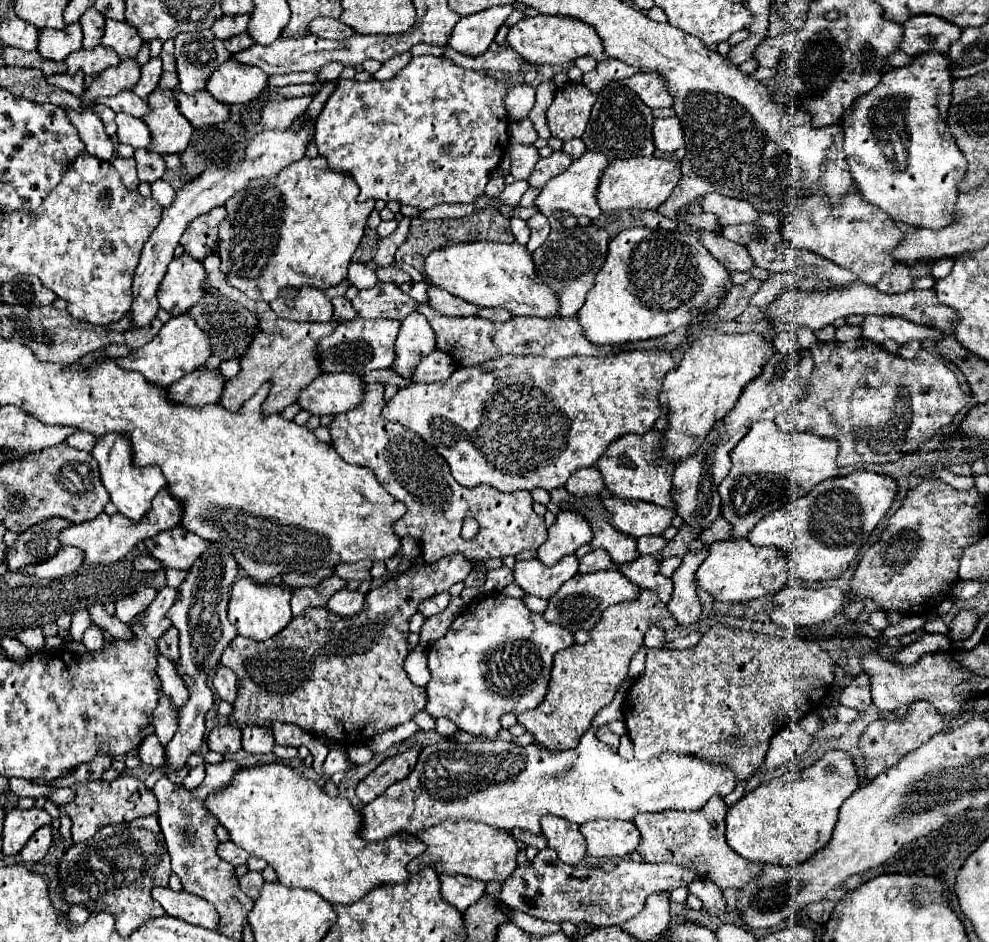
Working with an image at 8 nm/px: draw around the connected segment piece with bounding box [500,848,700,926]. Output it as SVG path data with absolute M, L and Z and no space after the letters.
M544 848L530 862L530 866L518 866L510 878L504 880L500 900L520 912L528 912L530 916L564 922L570 920L574 924L596 924L596 926L612 926L624 924L628 918L634 918L646 898L654 892L674 890L680 886L690 886L698 880L698 872L678 864L648 864L648 862L620 862L610 874L602 872L598 866L570 866L560 862L556 850Z

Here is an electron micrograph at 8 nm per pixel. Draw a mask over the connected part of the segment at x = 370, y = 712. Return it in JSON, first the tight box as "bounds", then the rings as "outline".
{"bounds":[220,554,472,748],"outline":[[[464,554],[444,556],[438,562],[422,564],[370,590],[362,612],[352,618],[340,618],[326,608],[308,608],[300,616],[294,616],[288,628],[268,642],[252,642],[250,638],[236,636],[226,646],[220,660],[238,676],[238,696],[232,704],[234,720],[242,726],[270,726],[272,722],[296,724],[314,738],[330,740],[346,748],[368,744],[376,734],[412,720],[426,708],[426,690],[412,684],[404,670],[404,660],[408,656],[408,622],[422,600],[446,592],[470,572],[472,562]]]}

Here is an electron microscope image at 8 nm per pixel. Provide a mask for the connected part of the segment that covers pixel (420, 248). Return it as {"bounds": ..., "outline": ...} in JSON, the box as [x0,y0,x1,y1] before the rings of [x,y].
{"bounds":[396,210,514,274],"outline":[[[478,210],[474,216],[460,218],[460,220],[422,220],[422,218],[412,218],[410,232],[406,236],[406,242],[396,250],[396,262],[406,262],[412,264],[418,272],[424,274],[424,260],[430,252],[446,248],[456,242],[482,242],[482,240],[492,240],[492,242],[514,242],[514,236],[510,232],[508,218],[502,216],[498,210]]]}

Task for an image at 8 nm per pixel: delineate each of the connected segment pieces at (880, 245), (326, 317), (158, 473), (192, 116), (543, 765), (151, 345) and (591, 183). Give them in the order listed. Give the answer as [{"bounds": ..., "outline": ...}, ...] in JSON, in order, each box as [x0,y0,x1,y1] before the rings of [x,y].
[{"bounds":[782,188,902,286],"outline":[[[852,188],[852,194],[844,196],[840,206],[828,206],[828,200],[820,192],[812,192],[804,198],[804,208],[784,208],[784,228],[782,236],[800,250],[814,252],[834,264],[860,274],[864,284],[874,286],[886,272],[892,272],[896,260],[892,256],[894,248],[902,242],[902,230],[870,202],[864,202],[860,192]]]},{"bounds":[270,286,332,322],"outline":[[[304,286],[294,296],[294,308],[284,306],[284,298],[276,298],[270,302],[270,308],[286,320],[300,320],[300,322],[330,322],[332,320],[332,302],[326,294],[318,288]]]},{"bounds":[92,432,166,522],"outline":[[[112,432],[98,438],[96,446],[92,450],[92,456],[98,462],[100,480],[106,486],[106,490],[112,498],[112,504],[118,508],[120,514],[138,522],[150,510],[152,498],[166,486],[166,478],[158,466],[146,466],[146,468],[134,466],[132,454],[134,454],[132,442],[128,438],[116,438],[116,434],[112,434]]]},{"bounds":[174,90,230,128],"outline":[[[180,90],[174,92],[176,100],[178,100],[178,108],[180,112],[188,118],[188,122],[194,128],[204,128],[204,126],[212,126],[212,124],[222,124],[228,120],[230,116],[230,106],[218,102],[216,98],[212,98],[208,92],[200,92],[196,96],[188,96],[188,94],[180,94]]]},{"bounds":[360,730,736,840],"outline":[[[588,730],[580,744],[572,750],[550,752],[542,744],[516,746],[512,742],[502,740],[480,740],[468,744],[456,744],[448,738],[432,744],[420,752],[420,758],[408,778],[392,784],[380,798],[366,804],[362,814],[360,836],[364,840],[386,840],[398,834],[418,834],[436,822],[444,822],[448,818],[454,820],[478,820],[486,822],[500,830],[522,828],[532,834],[540,834],[540,818],[546,814],[560,816],[574,824],[584,824],[596,818],[618,818],[632,820],[638,812],[664,812],[664,810],[700,810],[712,796],[724,796],[732,786],[736,786],[736,778],[732,770],[712,766],[704,758],[692,758],[686,754],[662,754],[660,758],[652,758],[652,762],[640,760],[624,760],[602,744],[594,730]]]},{"bounds":[116,314,210,388],"outline":[[[182,314],[182,316],[170,318],[160,328],[160,332],[156,334],[156,338],[152,342],[148,342],[146,346],[142,346],[138,350],[132,350],[124,358],[116,358],[116,364],[124,370],[140,372],[150,384],[154,384],[158,388],[168,388],[172,382],[180,380],[180,376],[190,374],[190,370],[196,370],[198,366],[202,366],[208,360],[208,356],[210,356],[208,334],[200,332],[196,322],[192,322],[192,318]]]},{"bounds":[534,152,610,218],"outline":[[[586,152],[582,154],[576,162],[572,162],[572,166],[568,170],[564,170],[562,174],[554,176],[552,180],[546,182],[546,186],[540,190],[534,206],[538,208],[540,214],[544,216],[552,216],[554,212],[568,212],[576,218],[580,216],[588,216],[588,218],[598,218],[600,216],[600,208],[596,206],[596,182],[600,182],[600,172],[604,170],[604,166],[608,164],[610,160],[606,160],[602,154],[596,154],[596,152]]]}]

